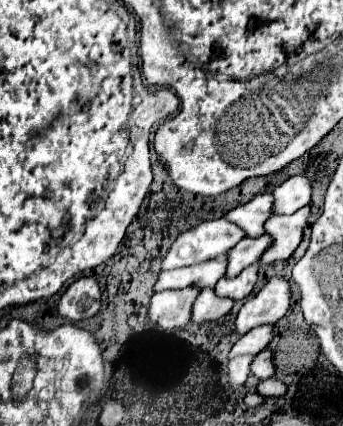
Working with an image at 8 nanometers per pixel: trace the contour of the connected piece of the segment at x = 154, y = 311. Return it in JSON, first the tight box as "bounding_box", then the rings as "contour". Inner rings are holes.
{"bounding_box":[148,289,200,331],"contour":[[[178,289],[156,293],[148,305],[148,321],[160,325],[164,331],[184,327],[190,321],[190,305],[200,289]]]}

